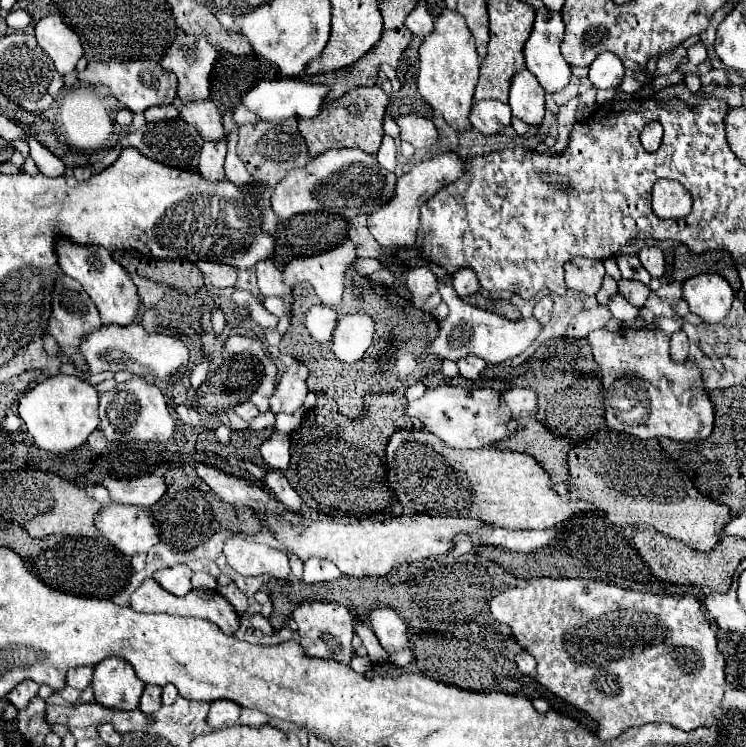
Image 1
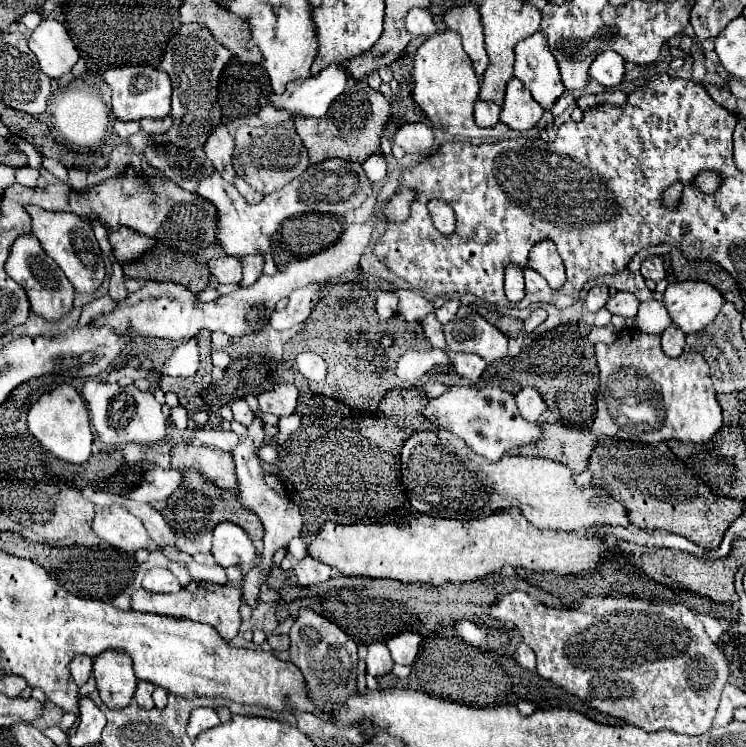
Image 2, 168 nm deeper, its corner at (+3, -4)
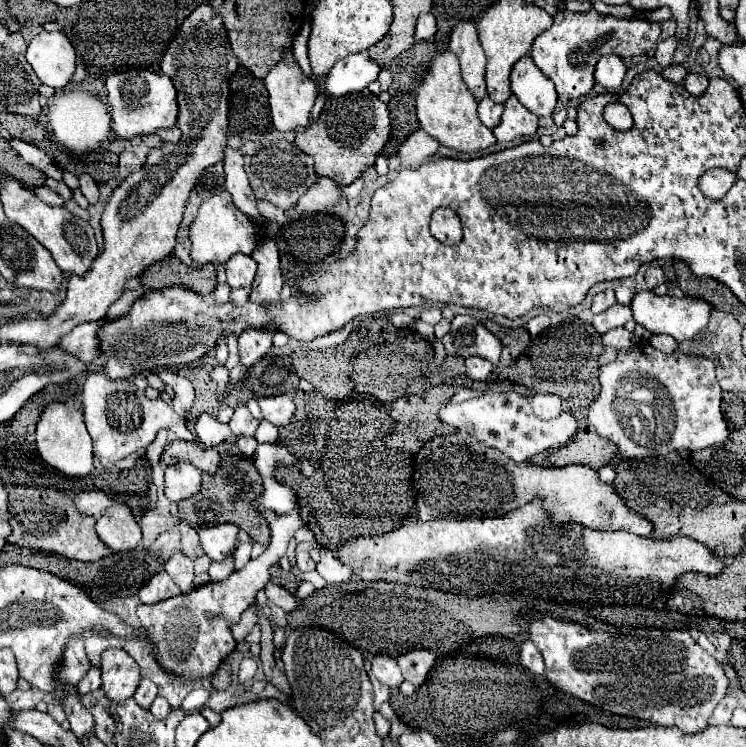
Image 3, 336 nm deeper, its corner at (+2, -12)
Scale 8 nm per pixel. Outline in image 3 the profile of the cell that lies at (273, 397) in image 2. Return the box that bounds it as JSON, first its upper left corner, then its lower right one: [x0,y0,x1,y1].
[259,396,295,426]

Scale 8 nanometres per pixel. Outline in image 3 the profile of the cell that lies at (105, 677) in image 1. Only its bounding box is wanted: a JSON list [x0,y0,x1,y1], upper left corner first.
[101,650,141,702]

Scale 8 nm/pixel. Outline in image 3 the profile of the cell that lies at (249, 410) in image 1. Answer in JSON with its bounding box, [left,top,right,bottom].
[229,406,259,436]

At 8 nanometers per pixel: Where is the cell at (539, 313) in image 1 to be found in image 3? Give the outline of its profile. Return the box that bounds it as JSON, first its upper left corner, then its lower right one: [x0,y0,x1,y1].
[527,314,549,336]

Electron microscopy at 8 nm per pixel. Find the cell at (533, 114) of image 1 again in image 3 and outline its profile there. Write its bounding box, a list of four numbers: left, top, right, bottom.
[493,96,539,142]

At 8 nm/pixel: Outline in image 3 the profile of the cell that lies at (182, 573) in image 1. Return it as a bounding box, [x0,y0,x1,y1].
[139,570,181,604]

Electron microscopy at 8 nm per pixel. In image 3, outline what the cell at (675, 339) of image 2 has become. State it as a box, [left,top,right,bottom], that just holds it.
[651,334,679,354]

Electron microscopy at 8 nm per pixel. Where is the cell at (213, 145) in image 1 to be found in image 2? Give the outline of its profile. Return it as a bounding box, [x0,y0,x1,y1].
[196,158,372,274]

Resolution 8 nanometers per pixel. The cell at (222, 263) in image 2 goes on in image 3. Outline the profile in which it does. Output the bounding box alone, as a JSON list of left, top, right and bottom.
[223,254,257,288]

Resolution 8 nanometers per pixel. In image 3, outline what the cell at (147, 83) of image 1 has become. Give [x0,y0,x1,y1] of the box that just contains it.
[107,70,177,138]

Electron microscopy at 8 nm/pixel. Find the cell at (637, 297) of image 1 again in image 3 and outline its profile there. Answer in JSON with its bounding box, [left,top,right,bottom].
[593,304,633,332]

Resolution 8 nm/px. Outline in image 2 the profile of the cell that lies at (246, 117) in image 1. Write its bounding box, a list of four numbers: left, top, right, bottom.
[257,105,294,123]

